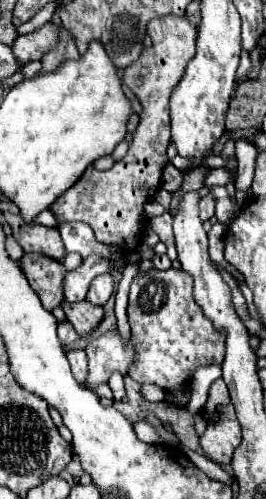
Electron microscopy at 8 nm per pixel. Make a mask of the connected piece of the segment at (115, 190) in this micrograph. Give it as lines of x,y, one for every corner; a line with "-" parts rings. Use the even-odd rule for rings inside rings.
163,16
149,22
147,34
153,40
151,48
145,48
141,58
129,66
123,76
123,82
137,96
143,108
139,114
139,126
135,128
129,144
129,152
105,172
87,168
79,182
51,206
51,212
59,222
85,222
93,228
99,242
119,246
123,254
137,252
147,230
143,208
157,194
163,168
169,162
165,154
171,142
169,100
175,86
181,82
189,60
195,56
197,28
193,28
185,16

